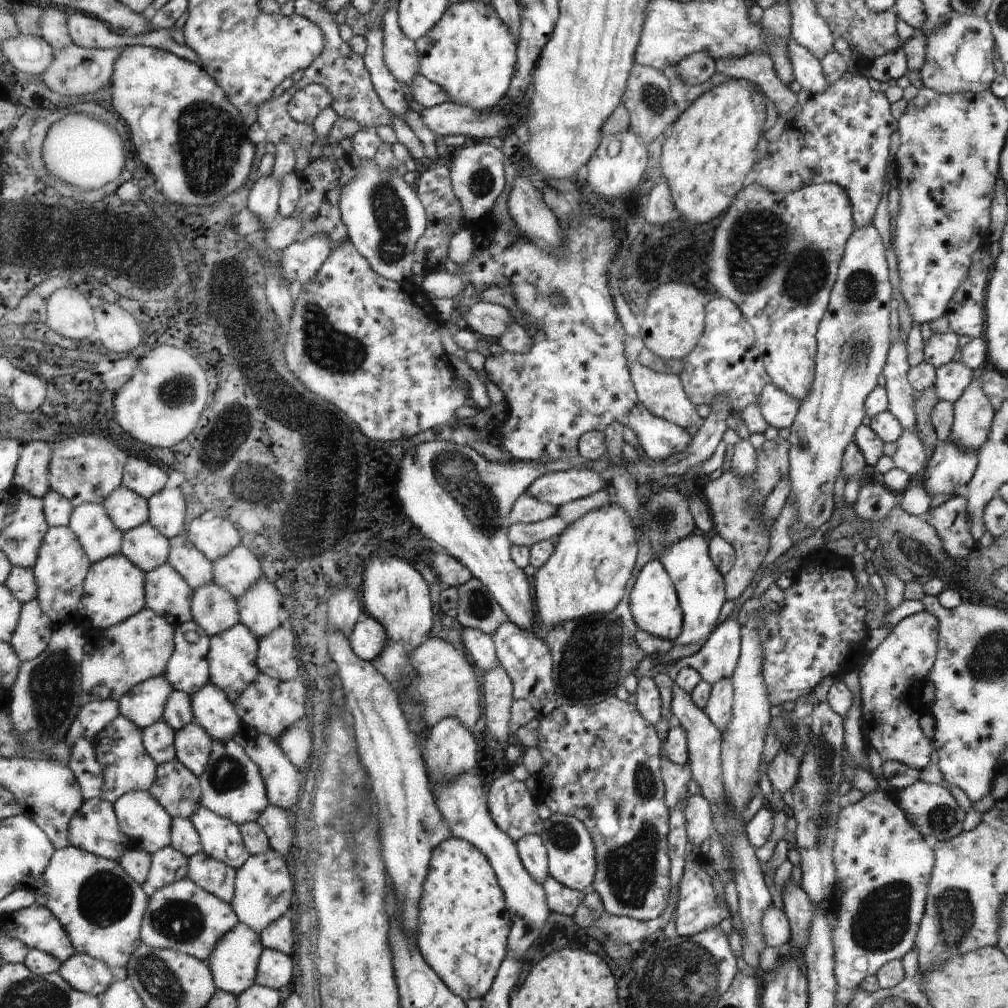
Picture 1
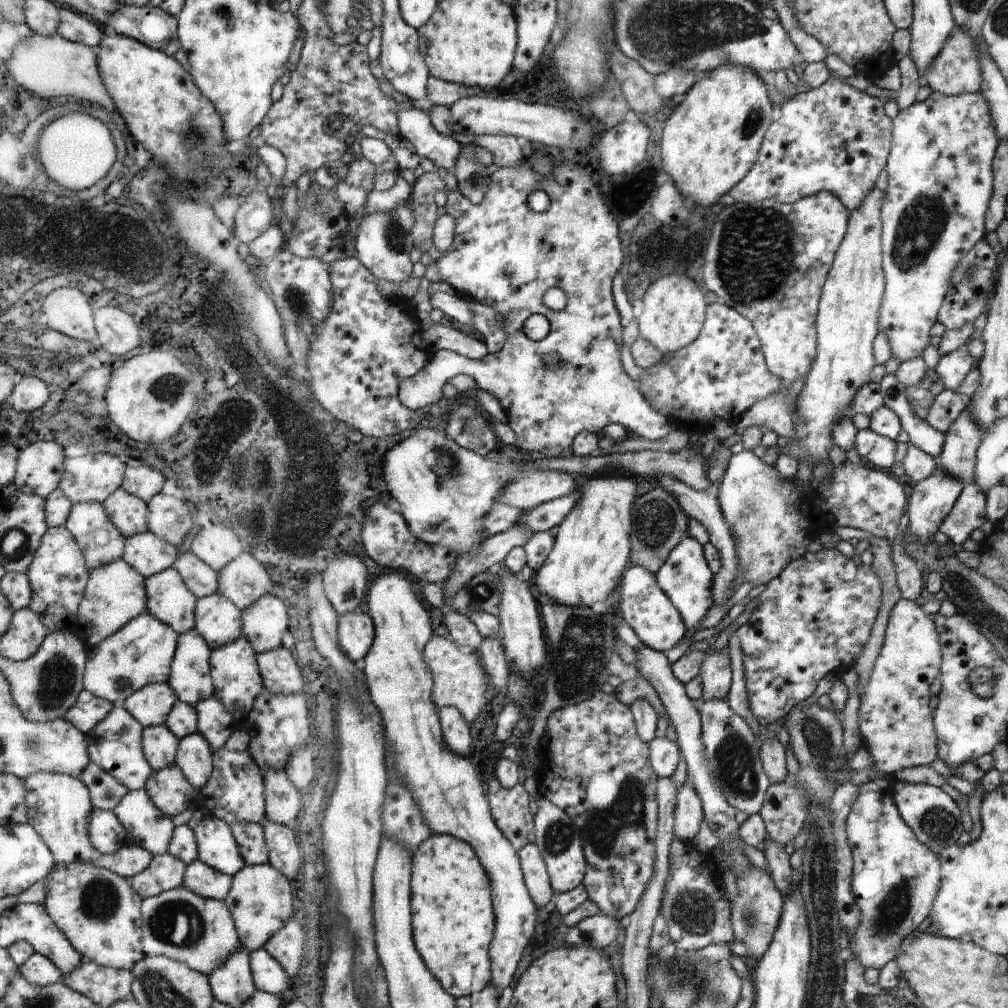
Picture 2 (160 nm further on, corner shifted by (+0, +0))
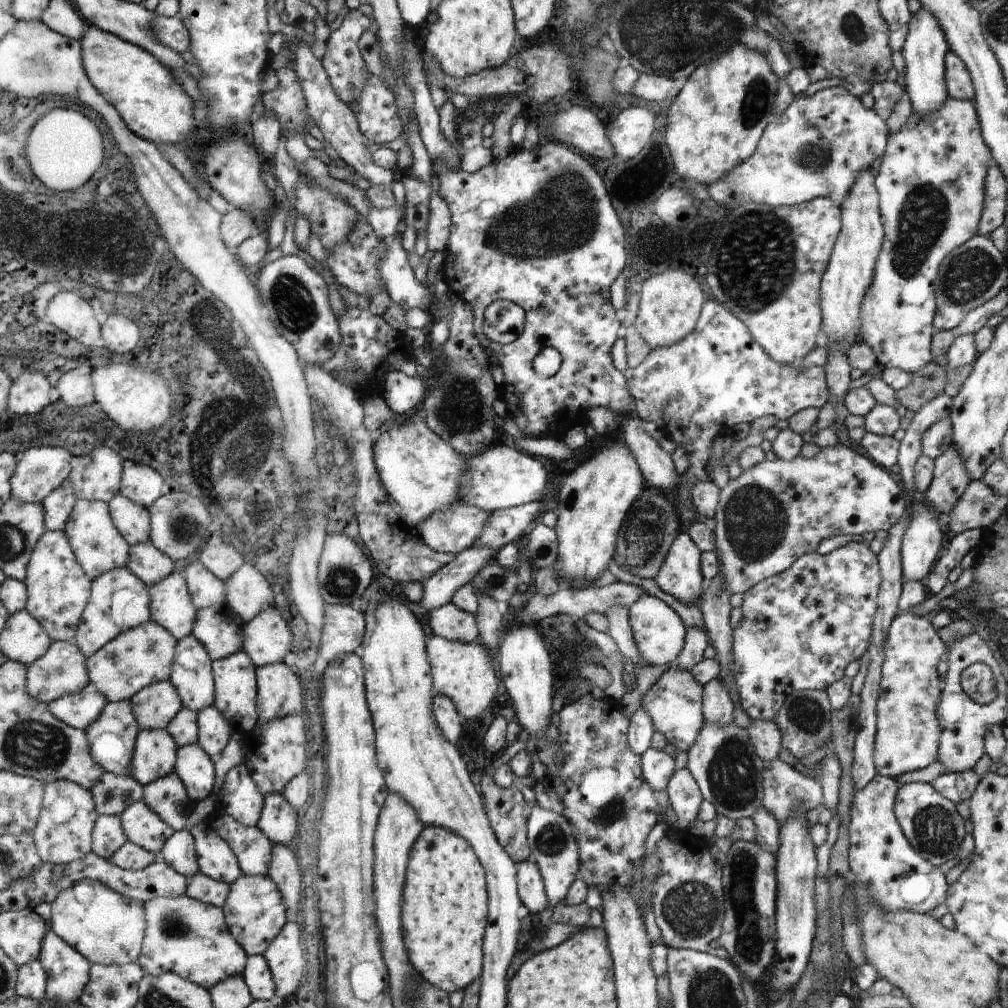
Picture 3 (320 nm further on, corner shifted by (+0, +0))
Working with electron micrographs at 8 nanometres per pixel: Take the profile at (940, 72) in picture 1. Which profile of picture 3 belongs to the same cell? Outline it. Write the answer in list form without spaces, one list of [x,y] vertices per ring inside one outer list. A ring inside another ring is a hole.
[[[950,50],[945,56],[945,67],[948,96],[961,101],[973,101],[975,88],[969,70],[960,58]]]

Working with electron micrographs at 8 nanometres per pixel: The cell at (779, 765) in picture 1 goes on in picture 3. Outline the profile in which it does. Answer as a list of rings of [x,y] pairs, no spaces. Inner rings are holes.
[[[754,719],[746,729],[755,753],[768,762],[778,757],[782,750],[782,735],[774,719]]]

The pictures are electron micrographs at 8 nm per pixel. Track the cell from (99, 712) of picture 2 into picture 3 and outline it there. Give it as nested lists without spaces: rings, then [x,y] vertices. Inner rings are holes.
[[[86,690],[72,694],[63,694],[62,697],[52,701],[49,708],[57,719],[68,726],[86,731],[91,722],[98,720],[104,708],[107,697],[100,691],[86,692]]]

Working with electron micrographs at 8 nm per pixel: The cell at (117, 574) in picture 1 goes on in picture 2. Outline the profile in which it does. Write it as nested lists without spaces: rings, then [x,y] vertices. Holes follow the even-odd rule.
[[[122,559],[102,565],[98,569],[92,569],[89,571],[84,596],[79,604],[74,629],[80,633],[80,638],[84,638],[85,644],[92,648],[111,634],[118,632],[124,625],[140,616],[140,612],[146,610],[146,593],[143,575]]]

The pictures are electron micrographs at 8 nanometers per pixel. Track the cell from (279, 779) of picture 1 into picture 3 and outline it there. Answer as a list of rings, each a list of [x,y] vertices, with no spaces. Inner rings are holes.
[[[283,793],[265,796],[262,816],[257,827],[271,839],[274,845],[290,844],[290,840],[298,830],[298,818]]]

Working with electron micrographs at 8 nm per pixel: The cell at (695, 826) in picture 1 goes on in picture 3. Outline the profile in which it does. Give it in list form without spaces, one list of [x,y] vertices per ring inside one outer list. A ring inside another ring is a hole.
[[[687,767],[675,770],[666,791],[669,805],[679,818],[676,828],[688,829],[690,822],[698,817],[703,796],[698,783]]]

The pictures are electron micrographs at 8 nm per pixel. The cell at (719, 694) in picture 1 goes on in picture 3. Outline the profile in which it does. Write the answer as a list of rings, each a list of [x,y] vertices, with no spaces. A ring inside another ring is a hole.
[[[707,724],[687,752],[687,769],[698,783],[703,800],[714,804],[718,815],[730,820],[751,819],[763,802],[763,763],[755,753],[749,734],[742,727]]]

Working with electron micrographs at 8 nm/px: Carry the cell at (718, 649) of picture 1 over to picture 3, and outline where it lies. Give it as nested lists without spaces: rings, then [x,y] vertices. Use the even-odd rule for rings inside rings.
[[[716,678],[704,686],[703,717],[707,724],[728,726],[734,722],[734,703],[730,693]]]

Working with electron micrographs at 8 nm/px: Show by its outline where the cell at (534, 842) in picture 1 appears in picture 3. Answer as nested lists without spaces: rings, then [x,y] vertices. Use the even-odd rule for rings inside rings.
[[[529,860],[518,864],[518,889],[520,900],[530,913],[542,913],[550,906],[543,875],[536,862]]]

